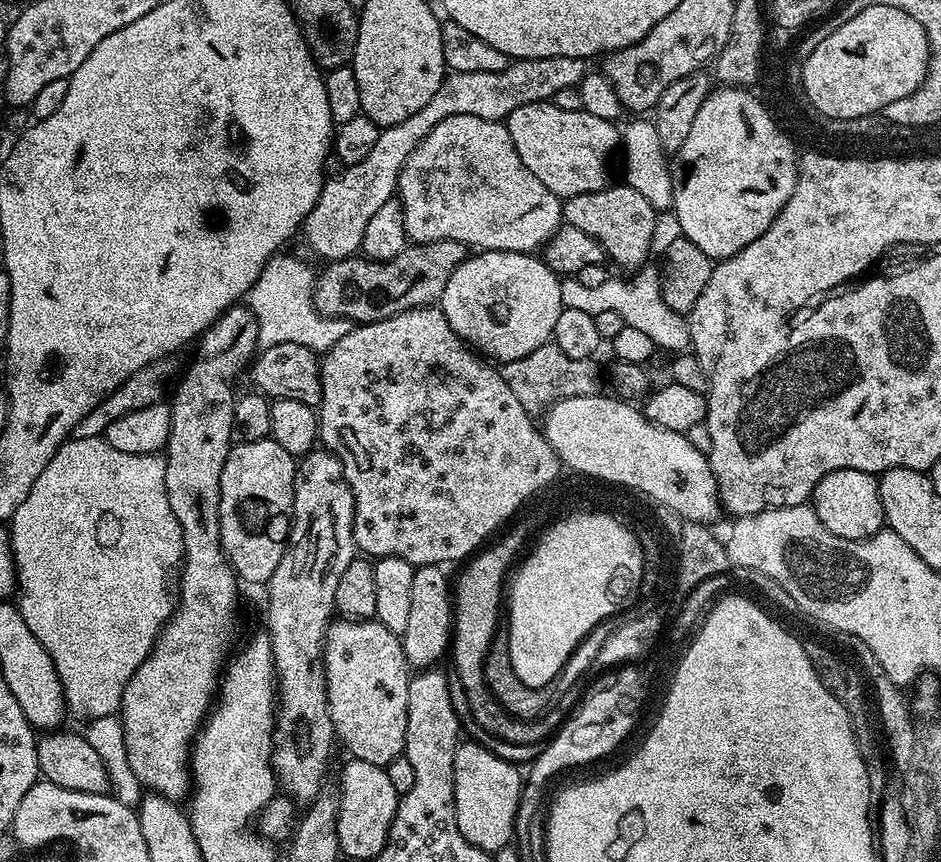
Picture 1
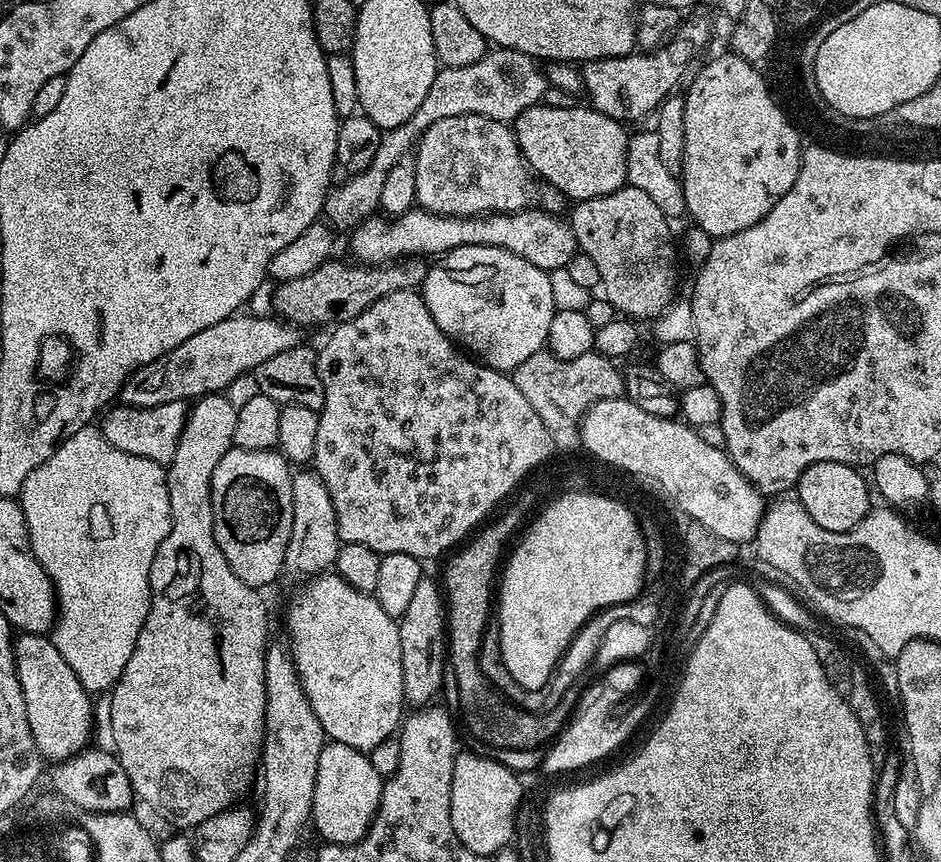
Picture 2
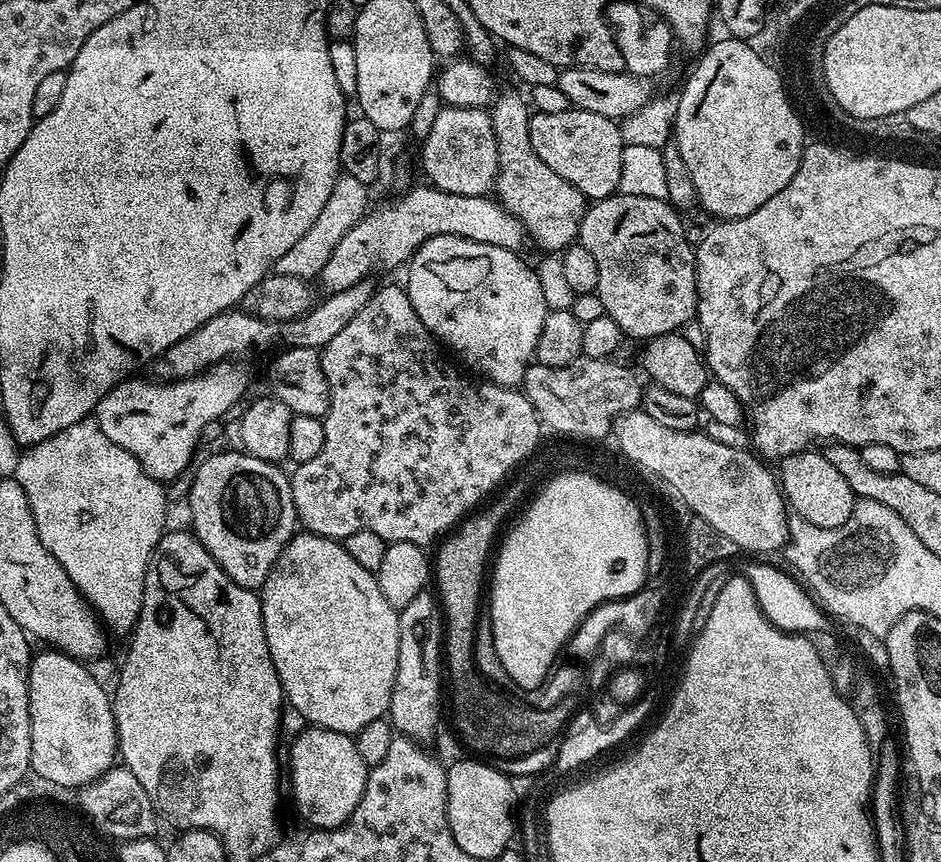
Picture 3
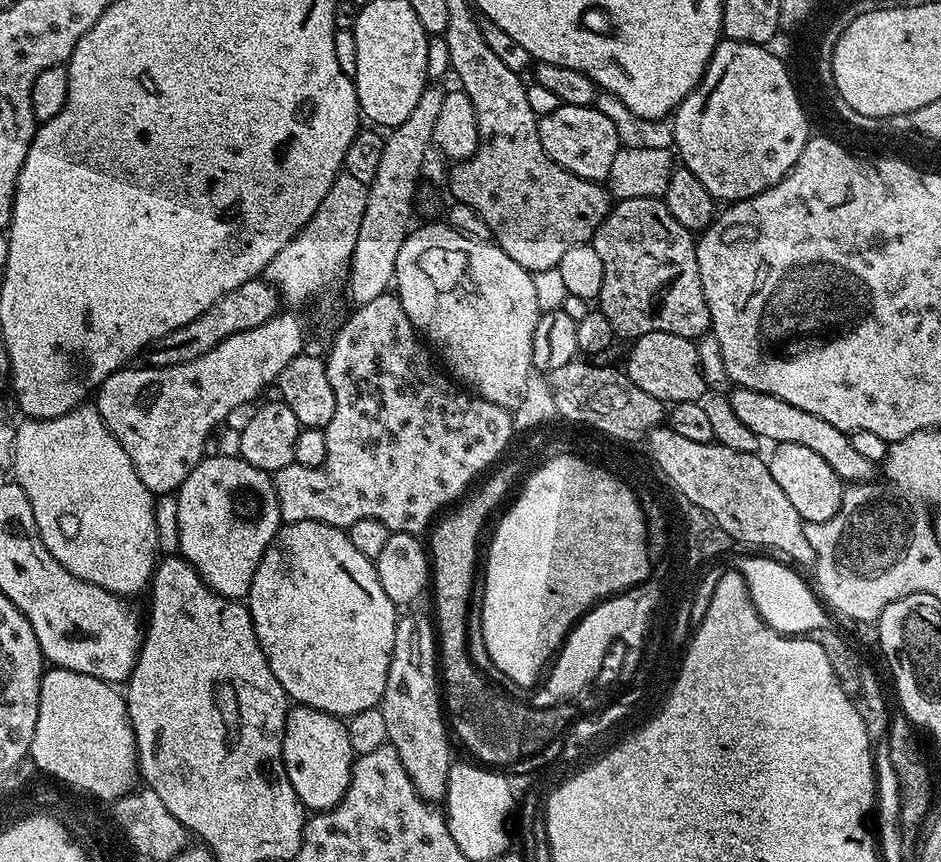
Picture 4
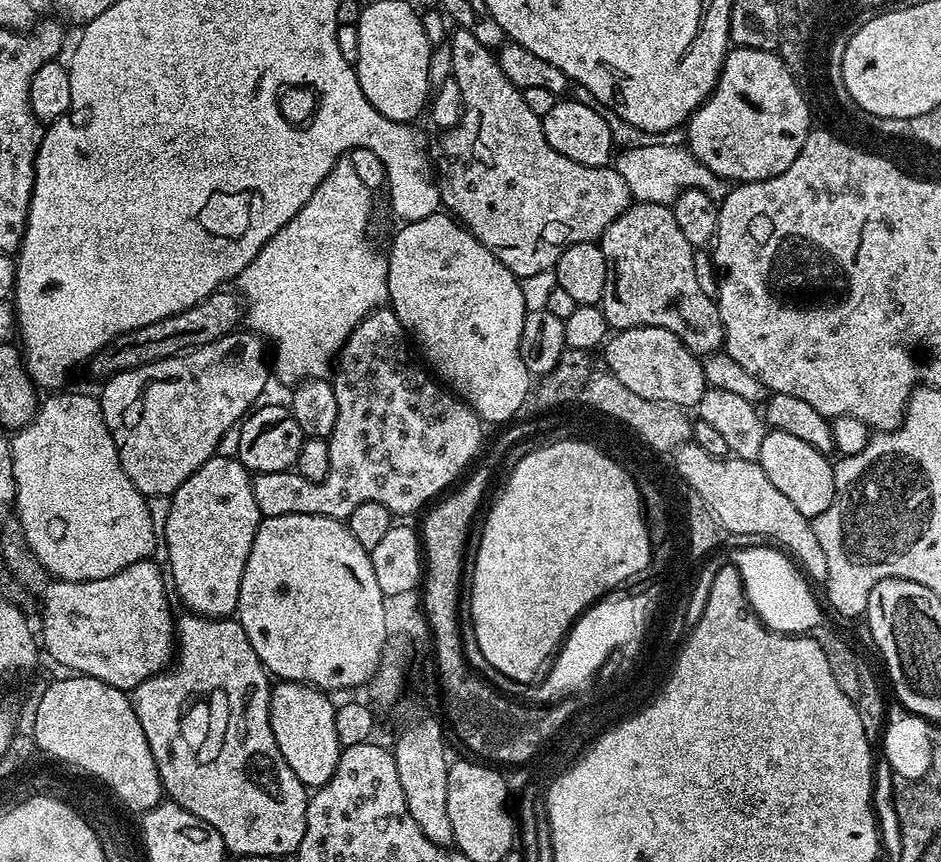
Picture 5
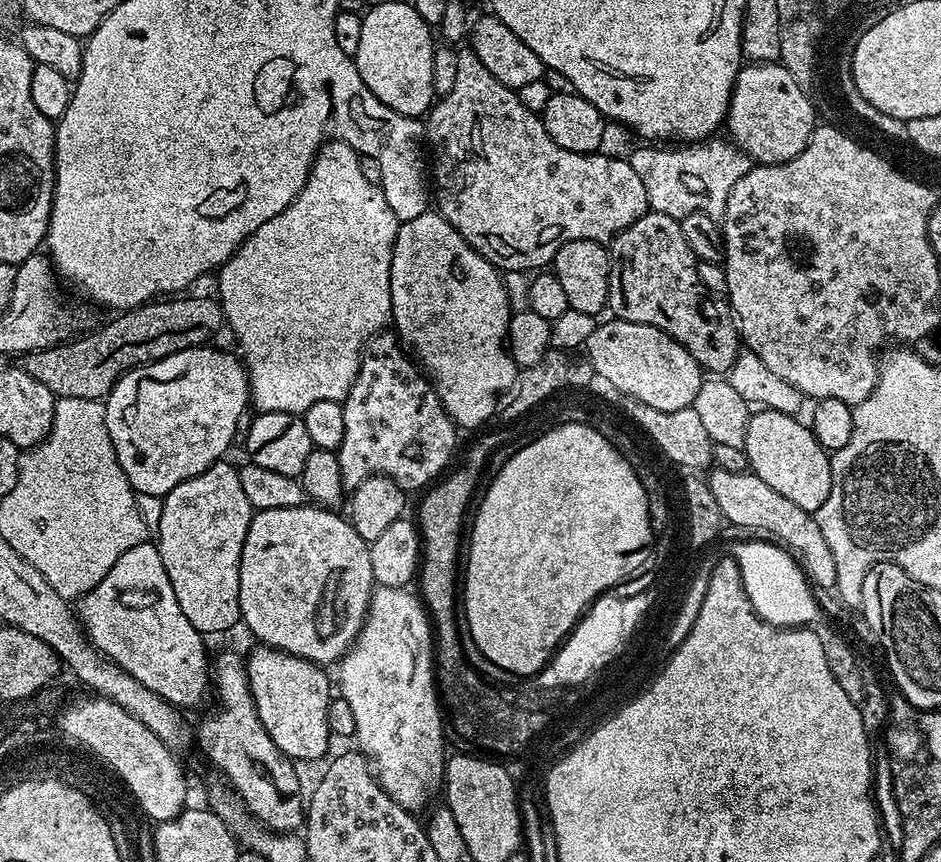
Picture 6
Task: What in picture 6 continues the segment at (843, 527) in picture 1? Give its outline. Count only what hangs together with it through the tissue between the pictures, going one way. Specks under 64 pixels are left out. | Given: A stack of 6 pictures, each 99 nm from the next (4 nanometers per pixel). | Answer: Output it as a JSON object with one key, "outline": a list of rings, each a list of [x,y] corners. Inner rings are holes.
{"outline":[[[764,408],[749,415],[746,426],[746,442],[743,449],[748,456],[748,467],[766,486],[778,490],[782,498],[790,498],[794,506],[816,513],[830,498],[832,485],[832,461],[818,438],[814,438],[807,423],[799,424],[795,415]]]}

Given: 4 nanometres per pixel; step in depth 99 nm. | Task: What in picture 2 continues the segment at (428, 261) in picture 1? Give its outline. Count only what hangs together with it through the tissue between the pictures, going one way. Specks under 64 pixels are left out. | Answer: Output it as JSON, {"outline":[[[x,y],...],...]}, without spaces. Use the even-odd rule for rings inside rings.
{"outline":[[[330,258],[318,266],[318,270],[310,270],[310,274],[275,285],[274,308],[285,321],[297,326],[345,324],[350,318],[358,318],[362,310],[374,306],[378,298],[386,298],[386,294],[394,294],[403,288],[419,289],[429,270],[429,265],[420,258],[405,258],[391,264],[362,264],[336,259]]]}

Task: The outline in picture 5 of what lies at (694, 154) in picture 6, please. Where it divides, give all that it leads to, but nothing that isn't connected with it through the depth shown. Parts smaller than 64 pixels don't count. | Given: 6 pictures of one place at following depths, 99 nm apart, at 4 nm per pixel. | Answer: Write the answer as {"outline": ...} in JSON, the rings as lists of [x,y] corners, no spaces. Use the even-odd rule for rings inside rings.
{"outline":[[[640,144],[637,148],[628,148],[617,155],[614,167],[618,174],[622,174],[622,182],[630,186],[633,201],[641,204],[666,204],[671,206],[682,194],[691,188],[702,190],[706,194],[717,198],[726,192],[725,181],[714,175],[701,160],[694,158],[687,147],[676,144]]]}

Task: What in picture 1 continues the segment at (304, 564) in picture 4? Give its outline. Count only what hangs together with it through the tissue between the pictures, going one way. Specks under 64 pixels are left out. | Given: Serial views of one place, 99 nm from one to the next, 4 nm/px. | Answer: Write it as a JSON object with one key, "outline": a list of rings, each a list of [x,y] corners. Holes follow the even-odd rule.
{"outline":[[[336,618],[329,623],[328,633],[324,635],[324,677],[326,678],[326,690],[328,691],[328,705],[330,706],[330,718],[334,722],[334,730],[336,731],[337,741],[348,747],[348,756],[361,760],[362,762],[370,762],[371,764],[379,764],[385,766],[392,760],[402,755],[404,743],[406,742],[406,714],[408,713],[408,682],[410,679],[410,669],[408,659],[404,653],[404,641],[397,633],[386,630],[386,626],[382,626],[375,618],[371,620],[346,620]]]}

